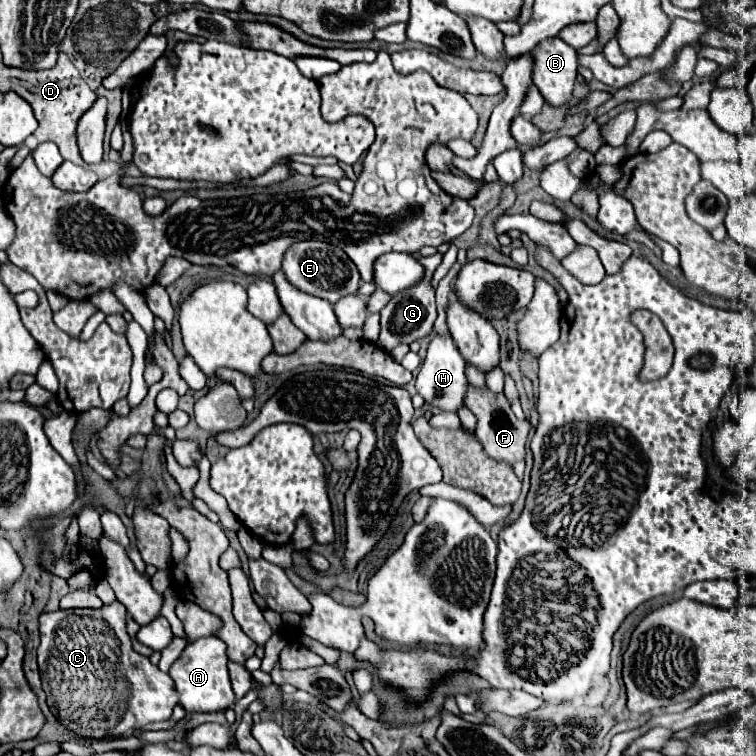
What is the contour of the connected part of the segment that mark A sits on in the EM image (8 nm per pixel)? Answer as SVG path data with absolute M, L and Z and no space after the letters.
M215 635L187 643L179 659L171 665L169 675L175 681L179 703L185 711L223 711L235 705L235 693L227 675L227 645Z

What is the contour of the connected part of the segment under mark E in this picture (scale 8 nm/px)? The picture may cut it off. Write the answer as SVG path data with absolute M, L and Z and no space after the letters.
M299 241L289 249L289 259L283 259L283 273L287 281L303 293L327 299L329 303L337 303L345 295L355 295L359 291L361 275L355 263L335 245L325 241Z

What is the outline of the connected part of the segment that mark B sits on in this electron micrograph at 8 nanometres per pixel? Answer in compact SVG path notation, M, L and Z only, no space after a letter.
M549 37L533 49L533 57L533 83L543 99L553 107L567 105L575 89L577 51L559 37Z

